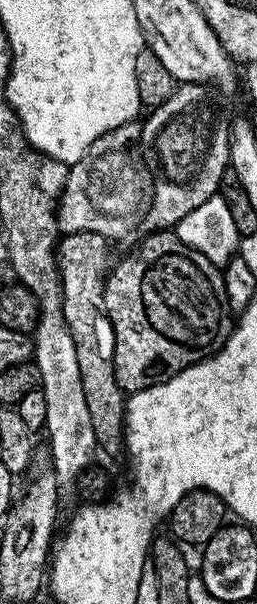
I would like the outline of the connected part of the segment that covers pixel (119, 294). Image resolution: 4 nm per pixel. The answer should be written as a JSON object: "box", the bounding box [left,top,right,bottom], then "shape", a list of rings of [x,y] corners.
{"box":[105,229,231,393],"shape":[[[161,229],[150,235],[133,259],[123,260],[114,271],[112,268],[105,281],[105,312],[115,333],[115,381],[126,393],[165,383],[183,369],[202,363],[229,340],[231,330],[222,268],[188,247],[172,230]]]}

